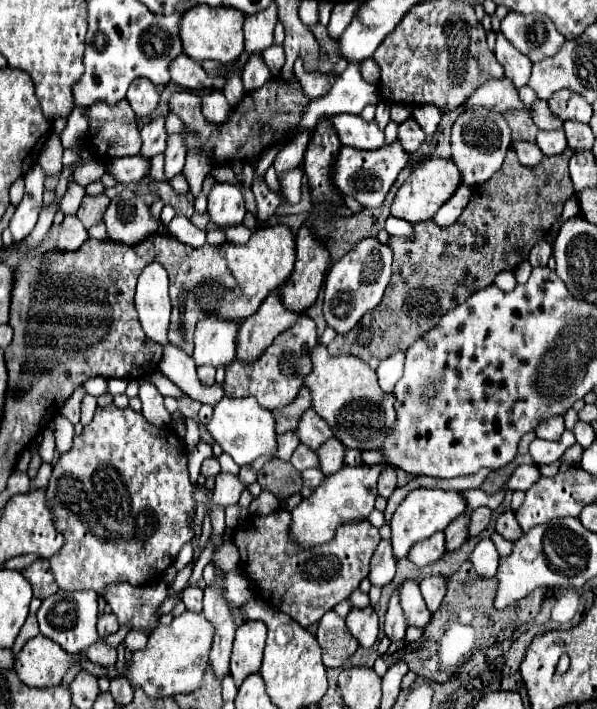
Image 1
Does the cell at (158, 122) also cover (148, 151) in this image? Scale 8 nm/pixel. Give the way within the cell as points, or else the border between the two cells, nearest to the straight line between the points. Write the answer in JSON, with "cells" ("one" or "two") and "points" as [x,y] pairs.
{"cells":"one","points":[[148,147]]}

